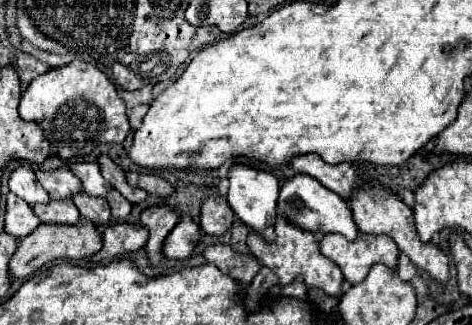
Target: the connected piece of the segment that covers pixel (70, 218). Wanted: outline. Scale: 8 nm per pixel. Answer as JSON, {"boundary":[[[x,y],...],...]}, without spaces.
{"boundary":[[[50,201],[48,205],[34,205],[34,213],[42,223],[62,223],[62,225],[74,225],[80,221],[78,207],[70,201]]]}

